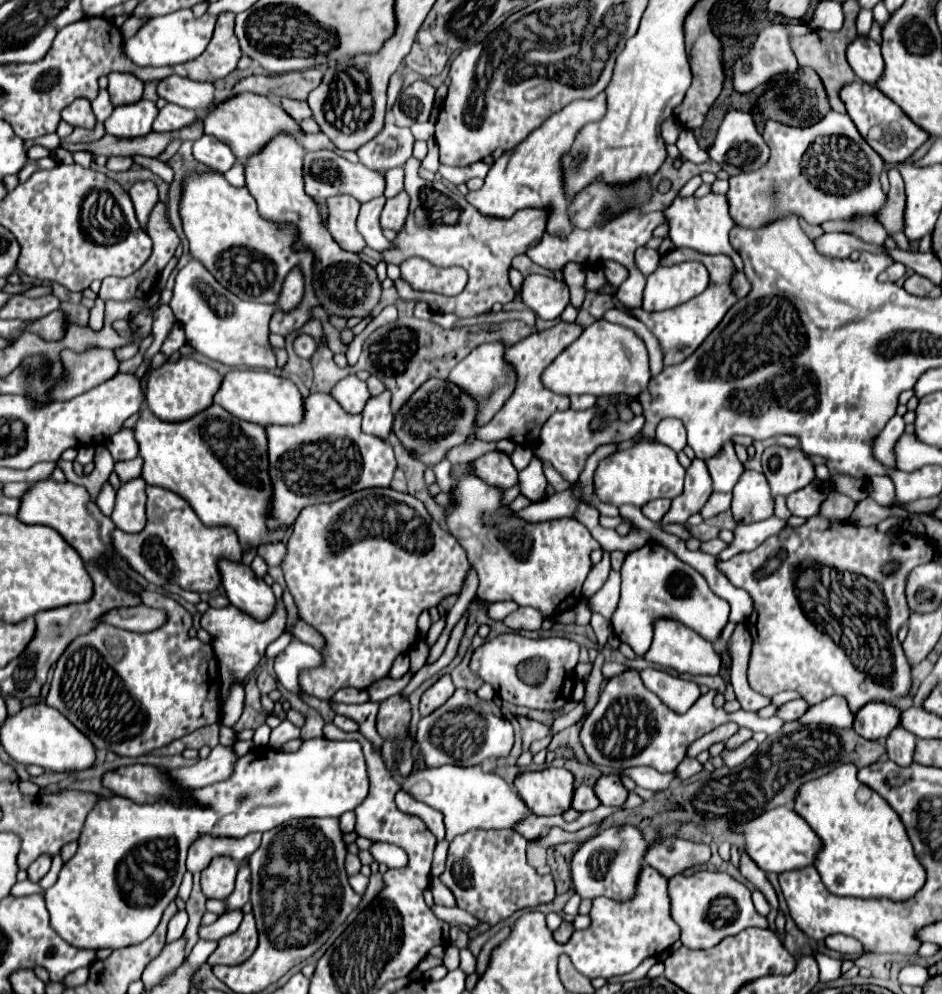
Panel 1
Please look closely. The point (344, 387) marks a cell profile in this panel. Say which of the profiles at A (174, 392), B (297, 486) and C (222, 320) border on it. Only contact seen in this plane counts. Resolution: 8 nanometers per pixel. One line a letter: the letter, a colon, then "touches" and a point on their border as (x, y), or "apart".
A: apart
B: touches (342, 406)
C: apart

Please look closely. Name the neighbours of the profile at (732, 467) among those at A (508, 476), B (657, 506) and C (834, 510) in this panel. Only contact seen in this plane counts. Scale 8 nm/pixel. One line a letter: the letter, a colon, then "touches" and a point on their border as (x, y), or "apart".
A: apart
B: apart
C: apart

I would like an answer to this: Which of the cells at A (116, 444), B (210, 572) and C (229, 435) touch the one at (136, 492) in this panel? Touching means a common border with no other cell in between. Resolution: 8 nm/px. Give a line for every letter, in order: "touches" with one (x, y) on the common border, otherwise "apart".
A: apart
B: touches (145, 514)
C: touches (144, 480)

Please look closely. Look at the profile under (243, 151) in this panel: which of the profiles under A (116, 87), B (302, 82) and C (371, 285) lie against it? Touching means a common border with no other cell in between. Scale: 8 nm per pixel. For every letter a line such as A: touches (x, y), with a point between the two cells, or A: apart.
A: apart
B: touches (256, 93)
C: touches (269, 141)

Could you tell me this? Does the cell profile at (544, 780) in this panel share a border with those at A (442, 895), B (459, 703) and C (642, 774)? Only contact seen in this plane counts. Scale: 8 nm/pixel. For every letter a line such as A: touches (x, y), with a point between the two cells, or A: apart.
A: apart
B: apart
C: apart

